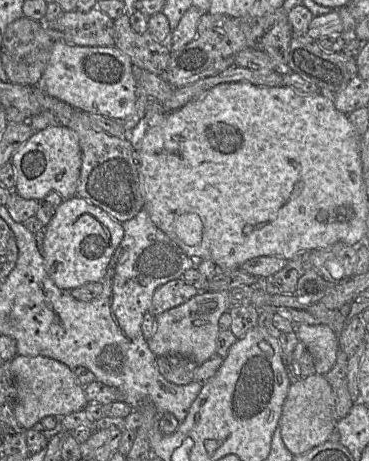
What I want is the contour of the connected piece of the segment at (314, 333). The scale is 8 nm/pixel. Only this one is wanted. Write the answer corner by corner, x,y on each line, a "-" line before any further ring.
298,324
296,334
307,348
319,375
329,372
334,366
339,349
338,335
326,324

